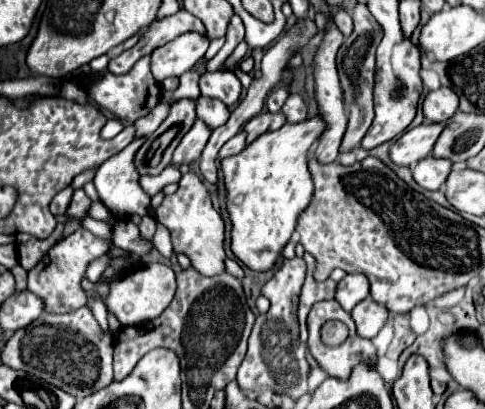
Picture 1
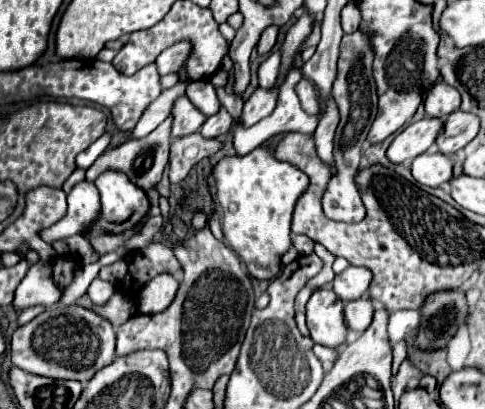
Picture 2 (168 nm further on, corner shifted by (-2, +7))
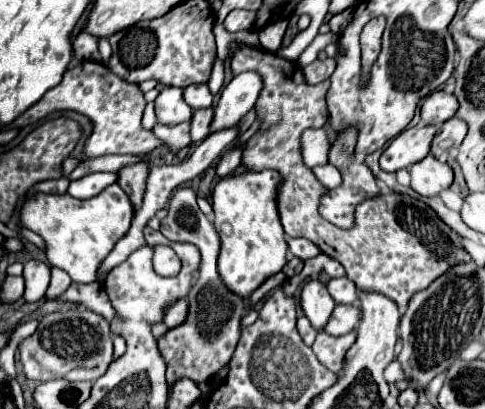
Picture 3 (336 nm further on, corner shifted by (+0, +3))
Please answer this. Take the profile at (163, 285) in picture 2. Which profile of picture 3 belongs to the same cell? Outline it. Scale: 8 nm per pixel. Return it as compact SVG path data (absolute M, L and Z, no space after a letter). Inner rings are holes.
M175 300L175 304L171 304L171 308L167 308L167 312L163 314L163 322L167 324L167 328L175 328L179 326L187 316L187 300Z

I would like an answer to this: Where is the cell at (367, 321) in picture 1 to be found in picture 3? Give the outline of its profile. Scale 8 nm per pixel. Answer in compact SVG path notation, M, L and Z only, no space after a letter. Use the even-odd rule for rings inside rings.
M337 306L331 314L331 320L325 326L325 332L329 332L331 336L343 336L357 328L359 316L361 316L359 306Z

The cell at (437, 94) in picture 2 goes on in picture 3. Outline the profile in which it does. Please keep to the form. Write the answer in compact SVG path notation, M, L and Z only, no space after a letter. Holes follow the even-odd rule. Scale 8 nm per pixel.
M437 90L425 98L421 106L421 120L423 124L441 126L449 118L453 118L455 112L457 112L457 98L453 94L447 94L445 90Z

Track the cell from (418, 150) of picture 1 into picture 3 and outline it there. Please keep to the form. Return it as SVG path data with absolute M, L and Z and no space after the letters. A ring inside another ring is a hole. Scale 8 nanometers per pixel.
M415 126L403 130L381 154L381 168L385 172L397 172L401 168L411 168L415 162L423 160L429 154L431 140L437 132L437 126Z

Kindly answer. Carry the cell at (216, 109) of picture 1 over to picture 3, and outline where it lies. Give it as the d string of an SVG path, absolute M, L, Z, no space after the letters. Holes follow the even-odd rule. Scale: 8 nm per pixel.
M191 84L183 90L183 96L185 96L185 102L193 108L193 110L199 110L199 108L211 108L211 102L213 102L213 96L207 88L207 84Z

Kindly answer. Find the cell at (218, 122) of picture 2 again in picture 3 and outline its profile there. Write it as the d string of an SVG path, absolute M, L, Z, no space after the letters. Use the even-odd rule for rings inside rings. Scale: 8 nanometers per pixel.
M213 108L195 110L195 114L193 114L193 118L191 118L191 140L193 140L193 142L201 142L201 140L205 140L205 138L209 136L213 116L215 116Z

